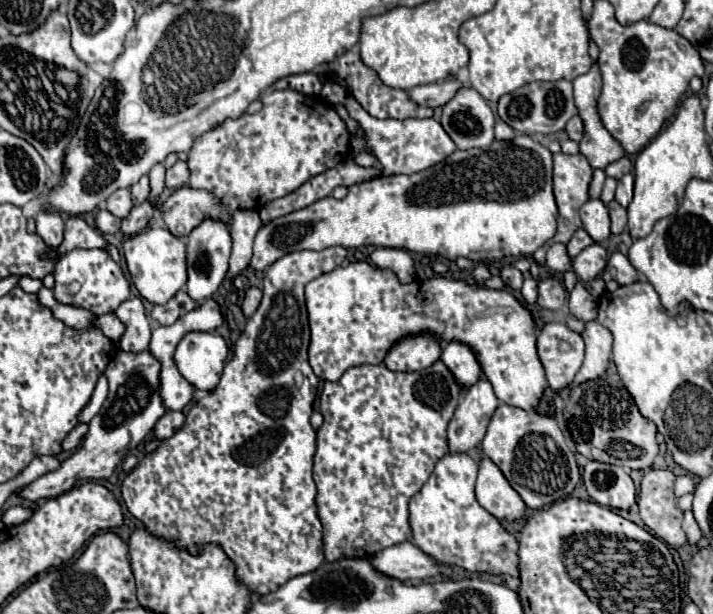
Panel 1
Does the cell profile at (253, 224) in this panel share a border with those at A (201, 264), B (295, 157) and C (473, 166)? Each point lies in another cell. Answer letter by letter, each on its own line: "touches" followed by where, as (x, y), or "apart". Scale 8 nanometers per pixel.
A: touches (229, 252)
B: touches (244, 209)
C: touches (253, 243)

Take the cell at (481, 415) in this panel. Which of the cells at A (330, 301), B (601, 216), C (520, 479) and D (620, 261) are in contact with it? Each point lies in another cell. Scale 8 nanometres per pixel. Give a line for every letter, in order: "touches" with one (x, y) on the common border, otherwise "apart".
A: touches (493, 390)
B: apart
C: touches (488, 426)
D: apart

